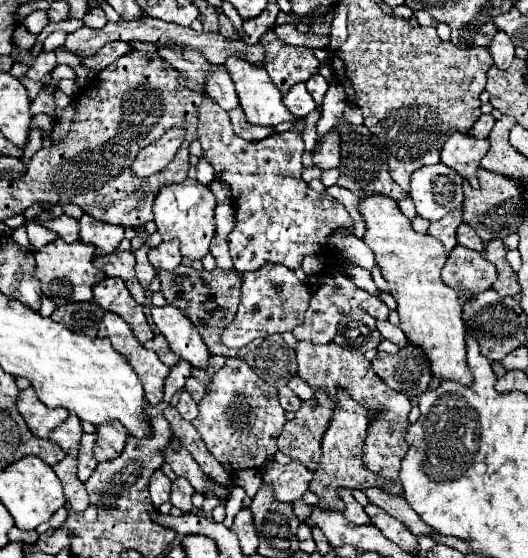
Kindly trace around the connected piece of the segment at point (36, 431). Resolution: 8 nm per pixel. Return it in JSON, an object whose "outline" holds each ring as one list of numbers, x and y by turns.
{"outline":[[27,387,25,391,19,391,17,409,23,415,27,427,31,429,31,433,35,437,47,437,49,431,55,429,69,415,69,411,65,411,63,407,49,409,47,405,39,403,39,399,35,399,35,391,31,391,31,387]]}

